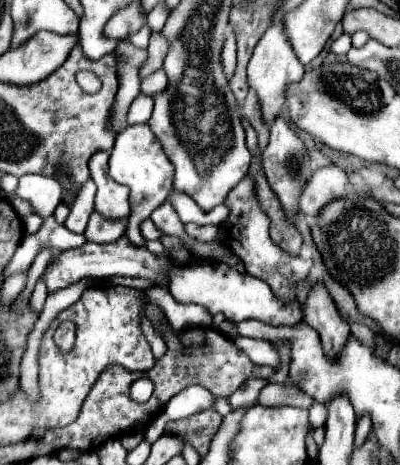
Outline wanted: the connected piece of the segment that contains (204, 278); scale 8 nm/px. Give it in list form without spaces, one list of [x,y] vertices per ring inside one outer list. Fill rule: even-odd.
[[[199,261],[185,267],[171,267],[169,275],[169,293],[179,303],[195,303],[205,307],[211,315],[223,313],[227,321],[243,321],[243,319],[257,319],[273,327],[293,327],[301,323],[303,313],[297,301],[293,303],[281,303],[273,293],[271,287],[247,273],[237,273],[225,263],[215,261]]]

